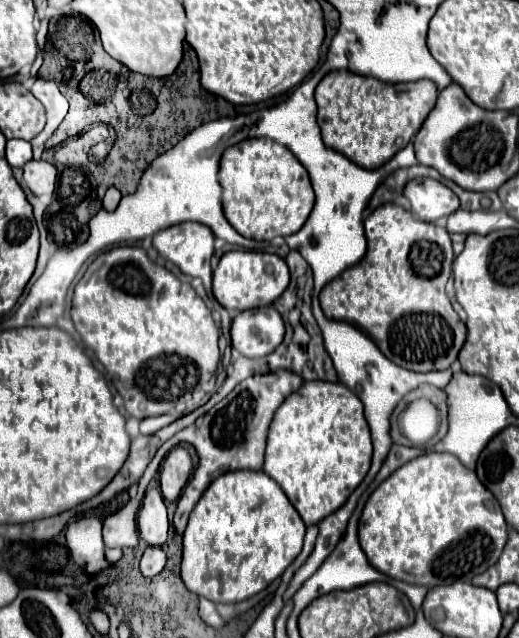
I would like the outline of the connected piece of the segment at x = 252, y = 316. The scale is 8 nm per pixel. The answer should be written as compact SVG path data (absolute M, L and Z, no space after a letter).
M268 305L240 311L232 319L232 347L244 357L266 357L284 339L284 321L280 313Z

